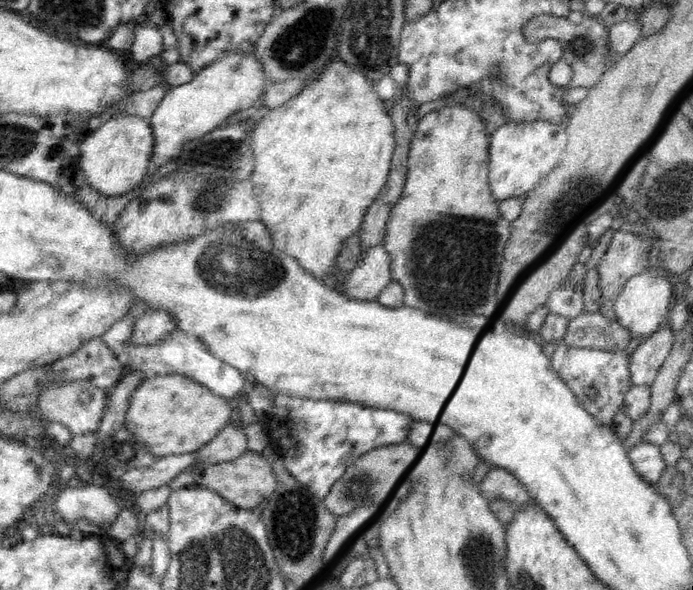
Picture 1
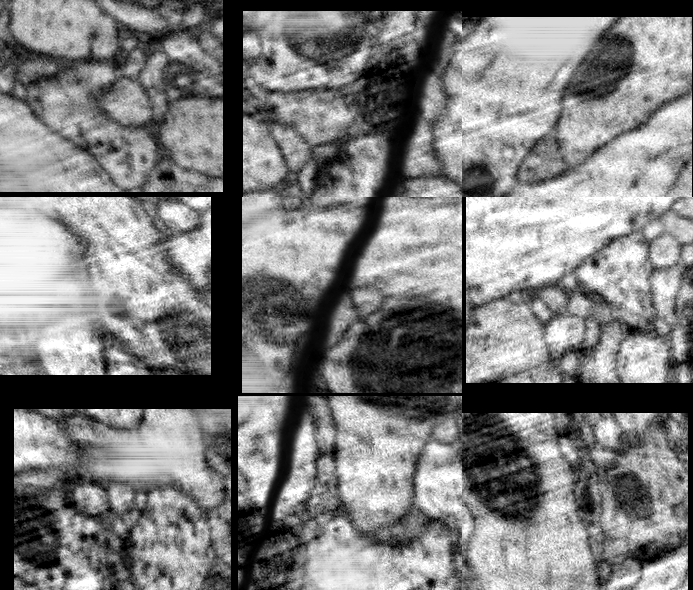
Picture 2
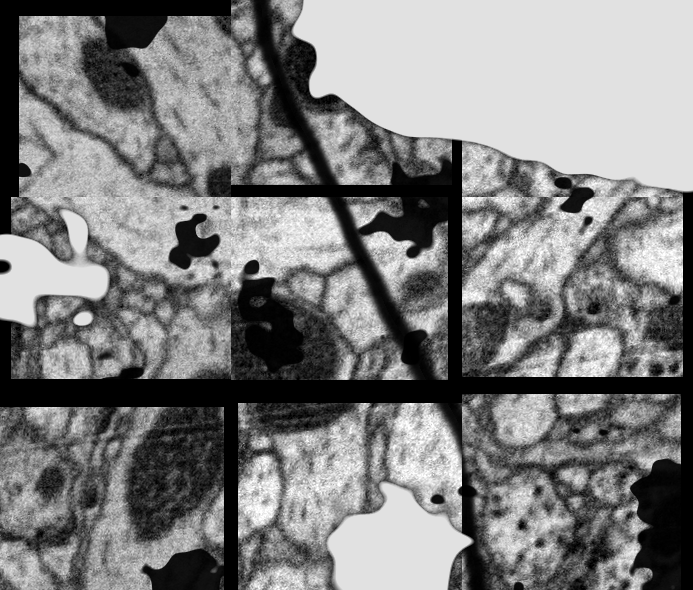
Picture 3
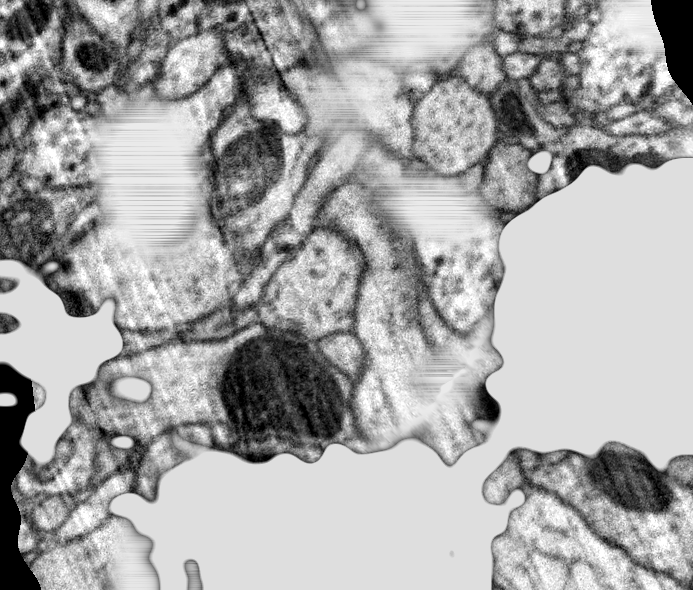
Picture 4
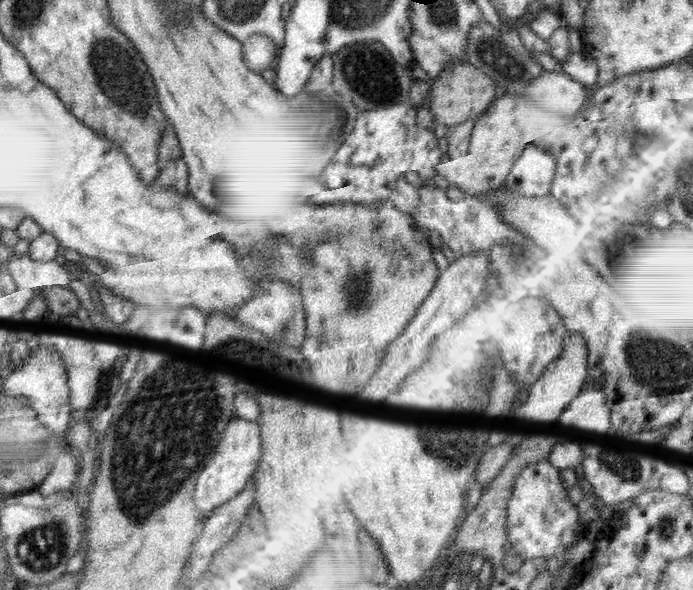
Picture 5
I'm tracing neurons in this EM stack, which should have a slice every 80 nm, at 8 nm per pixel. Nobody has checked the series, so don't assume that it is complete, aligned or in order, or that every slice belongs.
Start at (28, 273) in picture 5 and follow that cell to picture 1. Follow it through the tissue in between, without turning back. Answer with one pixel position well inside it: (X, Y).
(645, 362)

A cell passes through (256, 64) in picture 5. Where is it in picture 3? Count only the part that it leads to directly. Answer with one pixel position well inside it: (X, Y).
(247, 25)

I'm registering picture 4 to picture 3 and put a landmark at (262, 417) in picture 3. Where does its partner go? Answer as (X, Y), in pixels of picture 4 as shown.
(248, 430)

